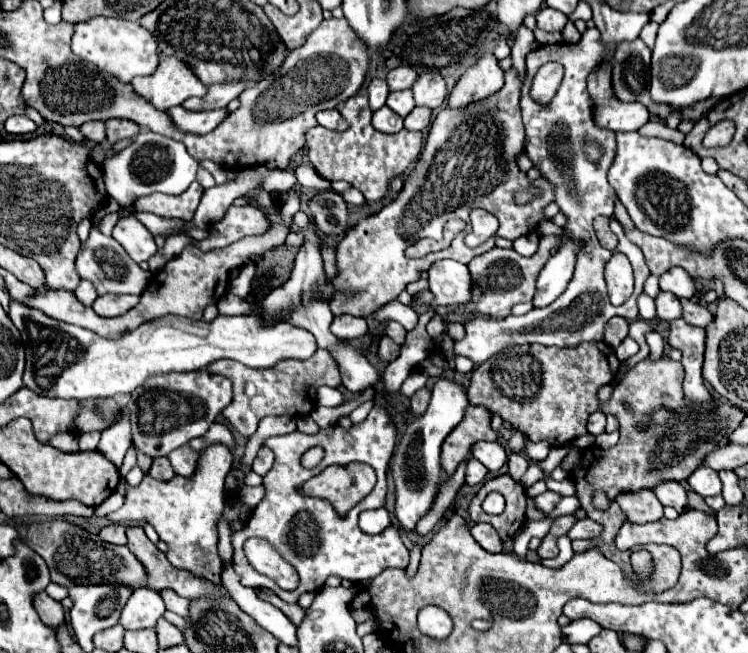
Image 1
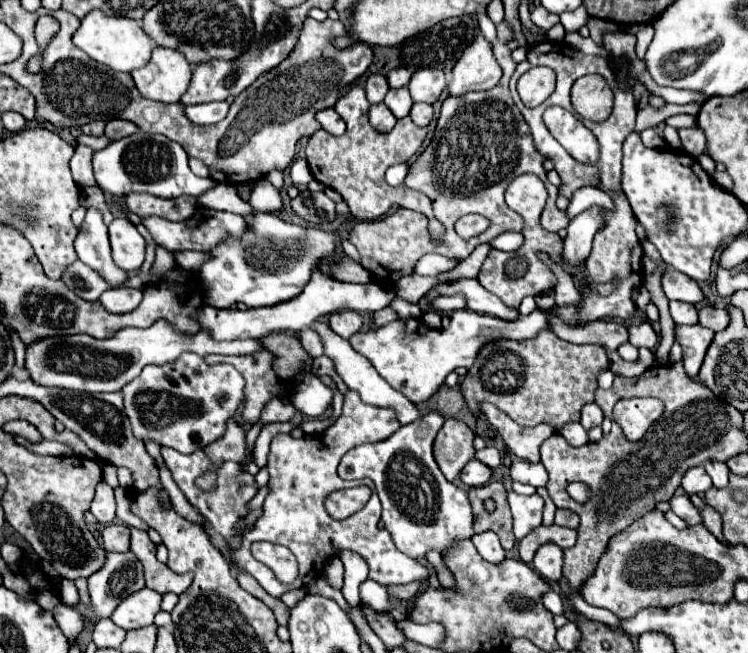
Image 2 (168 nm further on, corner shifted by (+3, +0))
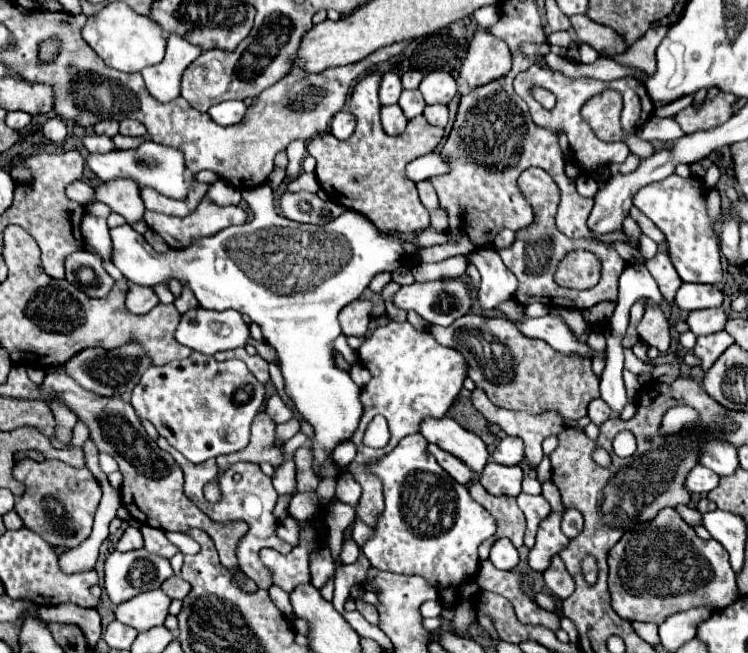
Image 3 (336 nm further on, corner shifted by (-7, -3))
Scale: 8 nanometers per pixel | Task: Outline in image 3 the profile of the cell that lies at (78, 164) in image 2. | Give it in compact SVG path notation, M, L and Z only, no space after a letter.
M89 134L89 136L83 138L83 144L85 144L85 148L87 148L91 154L103 154L115 150L115 146L113 146L113 142L111 142L109 136Z

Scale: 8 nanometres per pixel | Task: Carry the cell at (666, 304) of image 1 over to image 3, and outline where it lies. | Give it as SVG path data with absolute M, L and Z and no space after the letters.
M711 308L711 310L693 310L689 312L687 324L695 336L701 334L713 334L725 328L727 316L721 308Z

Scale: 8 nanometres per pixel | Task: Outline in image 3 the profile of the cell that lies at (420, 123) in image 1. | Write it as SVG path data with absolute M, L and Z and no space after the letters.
M441 104L425 106L423 116L425 116L425 118L427 118L427 122L431 122L433 126L445 128L445 124L447 124L447 106L441 106Z

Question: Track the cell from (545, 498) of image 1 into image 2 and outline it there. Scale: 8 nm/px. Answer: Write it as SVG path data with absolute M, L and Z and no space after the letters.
M513 489L507 491L507 503L513 513L513 533L517 541L521 541L533 527L541 523L543 513L543 499L535 495L517 495Z

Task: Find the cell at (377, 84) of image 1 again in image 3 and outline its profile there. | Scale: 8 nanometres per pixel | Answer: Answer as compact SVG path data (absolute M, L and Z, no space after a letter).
M385 72L381 78L381 86L379 86L379 100L383 106L389 104L397 104L399 94L401 94L403 86L401 86L401 78L393 72Z

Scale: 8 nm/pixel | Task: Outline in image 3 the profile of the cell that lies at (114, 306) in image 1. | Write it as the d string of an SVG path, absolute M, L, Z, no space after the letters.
M131 286L127 290L125 304L127 304L127 310L133 314L147 314L151 308L155 308L159 304L159 298L151 288Z

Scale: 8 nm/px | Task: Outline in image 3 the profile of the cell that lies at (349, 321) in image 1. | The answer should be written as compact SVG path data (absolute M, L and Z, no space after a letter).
M355 300L339 312L341 330L345 336L365 336L369 330L369 316L373 304L367 300Z

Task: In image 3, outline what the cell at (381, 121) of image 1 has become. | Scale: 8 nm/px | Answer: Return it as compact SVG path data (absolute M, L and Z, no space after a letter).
M397 104L383 106L381 108L381 124L383 124L383 130L389 136L397 136L397 134L401 134L405 130L407 118L405 118L405 114L401 112L401 108Z

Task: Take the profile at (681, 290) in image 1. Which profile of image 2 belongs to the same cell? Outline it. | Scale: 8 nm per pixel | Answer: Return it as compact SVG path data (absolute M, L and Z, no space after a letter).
M667 269L661 279L661 285L663 285L667 299L671 299L671 301L683 301L683 303L703 301L703 291L697 285L697 281L689 279L687 275L681 275L679 271Z

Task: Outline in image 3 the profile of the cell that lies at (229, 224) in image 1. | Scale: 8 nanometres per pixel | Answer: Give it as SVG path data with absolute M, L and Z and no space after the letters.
M203 198L201 204L197 206L197 210L185 218L175 218L175 216L167 216L167 214L157 214L157 212L145 212L143 220L147 222L147 226L151 230L155 230L167 244L169 248L187 248L191 242L205 238L205 236L215 236L219 230L233 226L233 224L245 224L247 214L243 208L239 206L217 206L213 204L209 198Z

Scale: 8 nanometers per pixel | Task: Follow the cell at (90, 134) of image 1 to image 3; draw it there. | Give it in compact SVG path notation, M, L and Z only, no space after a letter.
M103 120L93 126L95 134L105 134L105 136L115 136L119 132L119 122L115 120Z

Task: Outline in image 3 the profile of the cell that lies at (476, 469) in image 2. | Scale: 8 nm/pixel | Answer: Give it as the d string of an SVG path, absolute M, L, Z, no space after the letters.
M489 462L483 468L479 482L495 496L501 496L501 494L517 496L521 492L521 474L523 472L519 466L501 466L497 462Z

